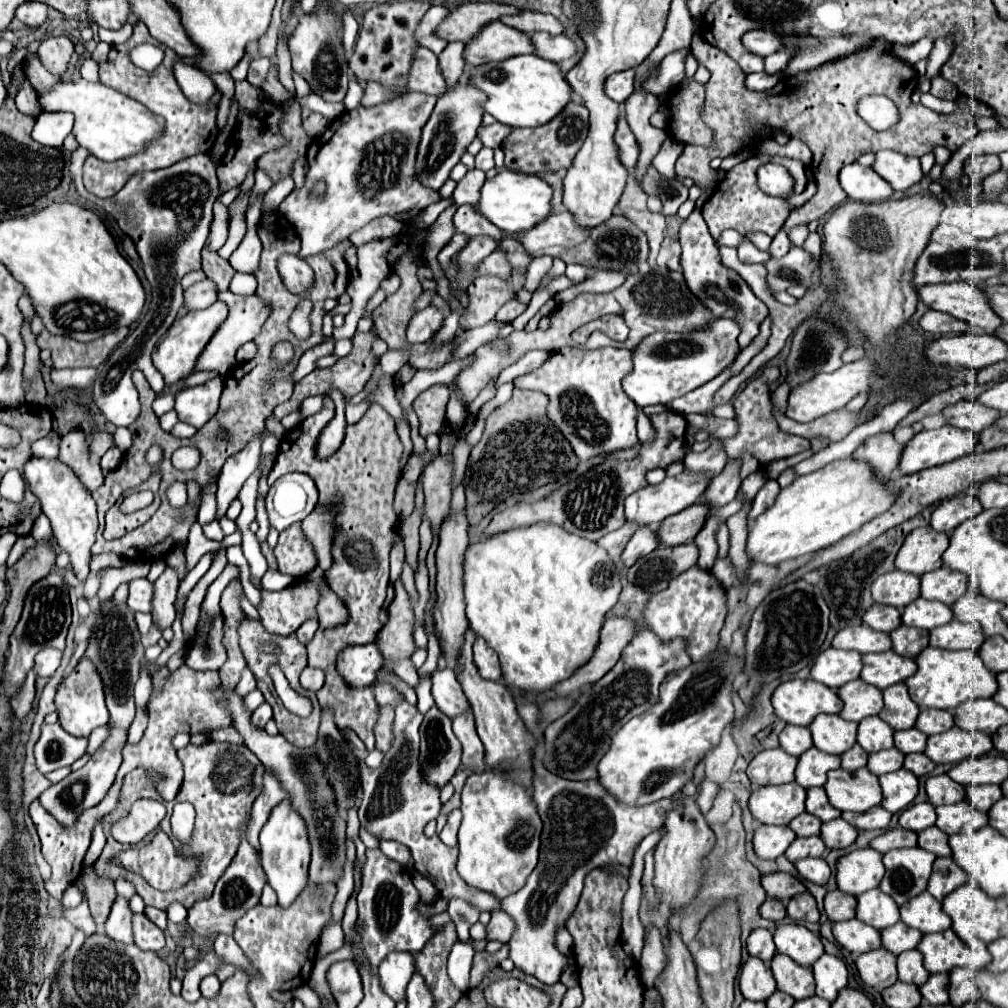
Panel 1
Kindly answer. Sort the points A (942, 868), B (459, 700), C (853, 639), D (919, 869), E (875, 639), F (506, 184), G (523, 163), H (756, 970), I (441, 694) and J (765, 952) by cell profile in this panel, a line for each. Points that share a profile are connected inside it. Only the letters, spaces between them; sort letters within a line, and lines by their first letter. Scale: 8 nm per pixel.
A
B I
C E
D
F
G
H
J

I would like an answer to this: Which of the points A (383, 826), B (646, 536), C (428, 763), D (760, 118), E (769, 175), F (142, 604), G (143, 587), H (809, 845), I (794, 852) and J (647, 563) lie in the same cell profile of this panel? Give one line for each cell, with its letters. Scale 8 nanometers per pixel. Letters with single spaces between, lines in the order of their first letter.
A
B
C
D
E
F G
H I
J

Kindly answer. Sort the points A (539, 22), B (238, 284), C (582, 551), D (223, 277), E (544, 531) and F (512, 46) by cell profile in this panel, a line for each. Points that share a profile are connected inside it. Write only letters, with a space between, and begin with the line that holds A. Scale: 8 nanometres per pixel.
A
B
C E
D
F

